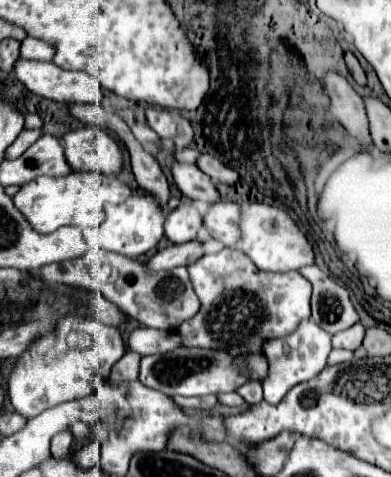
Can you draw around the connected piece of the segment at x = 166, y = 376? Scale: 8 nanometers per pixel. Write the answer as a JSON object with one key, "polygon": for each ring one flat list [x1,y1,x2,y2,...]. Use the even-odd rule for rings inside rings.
{"polygon":[[177,348,167,354,153,354,141,358,139,382,159,390,167,396,207,396,221,392,235,392,243,382,263,382,267,378,265,354,247,354,247,358,231,358,225,350,199,350,199,348]]}

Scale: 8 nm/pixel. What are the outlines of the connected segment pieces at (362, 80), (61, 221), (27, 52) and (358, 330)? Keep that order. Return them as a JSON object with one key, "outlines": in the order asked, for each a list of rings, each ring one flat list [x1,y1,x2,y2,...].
{"outlines":[[[347,52,347,54,345,54,345,62,347,62,347,68,349,68,353,80,355,80,359,86,365,86,365,84,367,84,367,78,365,78,365,72,363,72,359,60,357,60,351,52]],[[73,172,61,178,39,176,21,186,13,196,15,208,27,218,27,222,41,234,49,234,61,226,77,226,83,231,89,250,105,250,97,246,95,230,105,222,105,204,123,204,133,193,117,176,105,176,99,172]],[[25,38,21,42,21,58,27,58,27,60,53,60,53,54,55,50,41,42,41,40,35,40,35,38]],[[355,324,333,336,333,348,357,350,357,346,363,342,363,336,365,336,365,328,361,324]]]}

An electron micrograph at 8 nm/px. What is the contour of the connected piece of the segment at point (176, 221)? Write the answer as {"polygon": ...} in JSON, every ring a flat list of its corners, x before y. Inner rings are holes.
{"polygon":[[181,204,179,208,167,214,165,236,173,244,183,244,195,240,201,226,203,226,203,216,199,214,199,210,191,204]]}

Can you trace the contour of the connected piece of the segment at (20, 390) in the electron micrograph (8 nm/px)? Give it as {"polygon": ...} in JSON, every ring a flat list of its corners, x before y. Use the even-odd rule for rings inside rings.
{"polygon":[[77,314,63,316,55,330,31,342,31,346,19,354,7,380,7,394,13,408,25,418,33,418,43,410,63,404,67,400,85,398,109,380,113,364,127,352,119,328,105,326,91,318,79,318]]}

